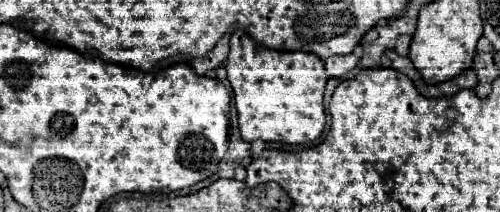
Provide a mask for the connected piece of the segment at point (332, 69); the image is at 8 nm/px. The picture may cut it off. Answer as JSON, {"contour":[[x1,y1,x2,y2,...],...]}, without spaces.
{"contour":[[354,53,336,55,336,57,328,57,324,61,324,65,326,65,326,75,328,77,344,77,350,69,354,69,358,65,358,57]]}

